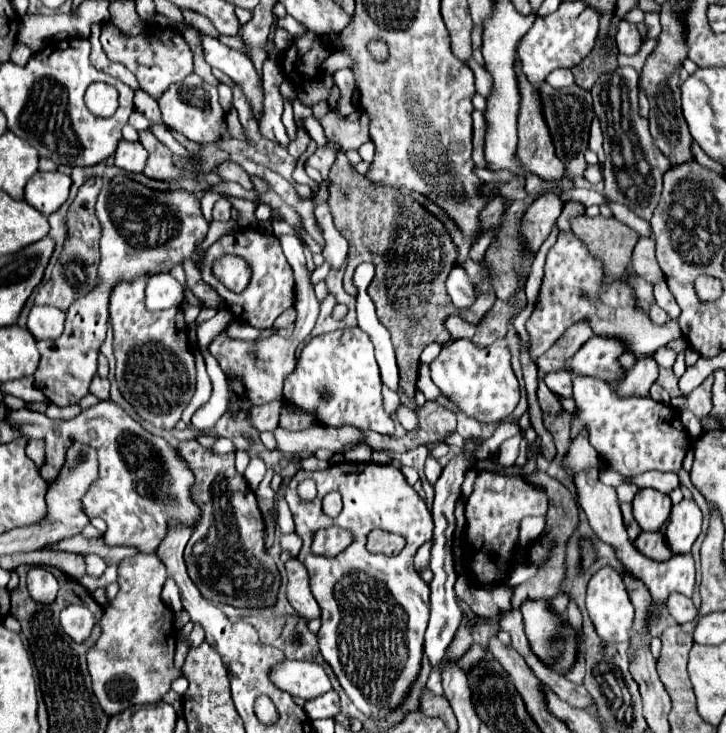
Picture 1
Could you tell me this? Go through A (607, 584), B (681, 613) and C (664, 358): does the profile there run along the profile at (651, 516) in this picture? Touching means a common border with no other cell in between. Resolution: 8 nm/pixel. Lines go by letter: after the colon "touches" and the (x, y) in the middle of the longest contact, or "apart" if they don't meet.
A: apart
B: apart
C: apart

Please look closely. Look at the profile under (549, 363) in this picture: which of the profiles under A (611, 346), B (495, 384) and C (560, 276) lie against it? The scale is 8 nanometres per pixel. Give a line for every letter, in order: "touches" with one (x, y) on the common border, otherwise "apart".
A: touches (578, 349)
B: apart
C: touches (565, 332)

